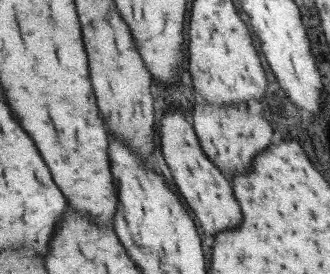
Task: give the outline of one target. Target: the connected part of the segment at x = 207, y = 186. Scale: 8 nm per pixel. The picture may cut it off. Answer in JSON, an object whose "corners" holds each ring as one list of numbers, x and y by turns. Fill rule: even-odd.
{"corners":[[168,110,160,121,161,152,176,183,179,196,186,201,186,205,200,223,202,231,208,237,224,229,232,229,242,221,242,213,238,201,232,195,232,187,228,185,226,177,218,171,206,154,202,151,198,136,195,134,189,115]]}

